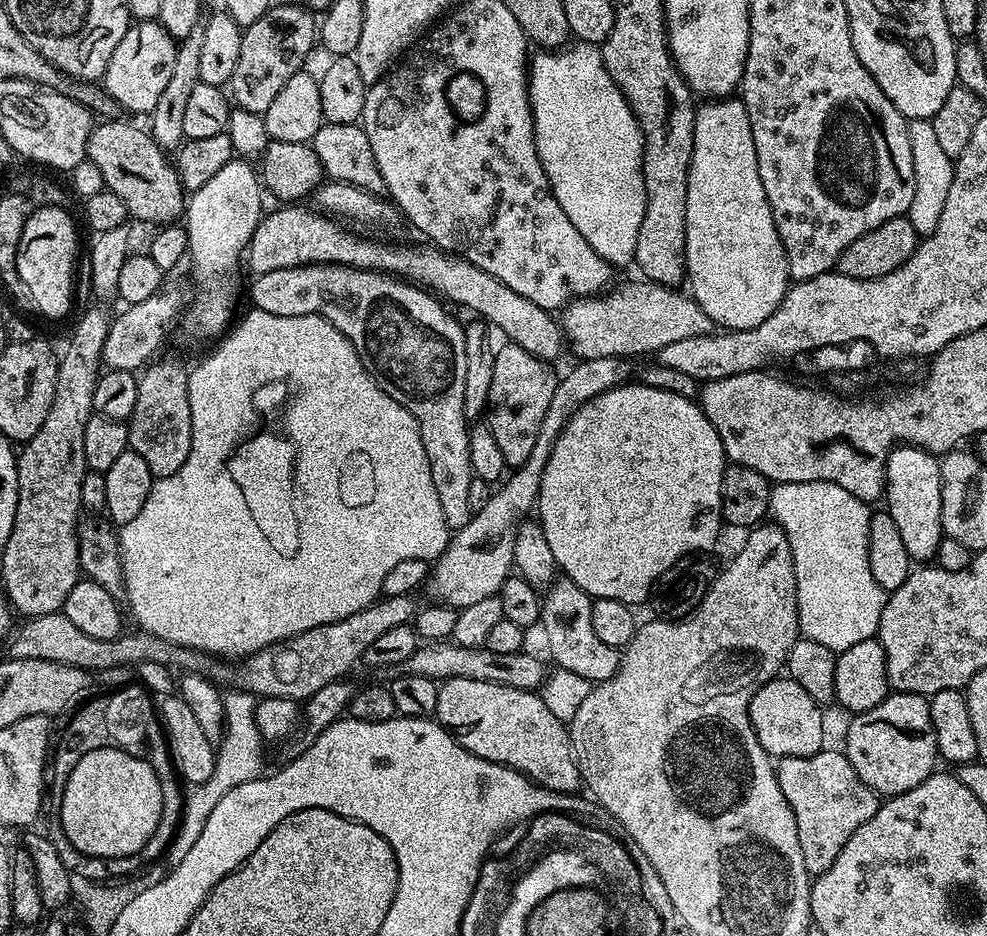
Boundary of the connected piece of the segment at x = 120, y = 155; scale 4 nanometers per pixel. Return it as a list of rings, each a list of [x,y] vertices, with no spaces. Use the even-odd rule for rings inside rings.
[[[108,118],[103,122],[97,123],[95,127],[93,127],[90,138],[88,139],[87,159],[92,160],[94,162],[94,166],[98,166],[98,170],[102,170],[102,174],[104,175],[105,189],[108,189],[114,194],[118,194],[118,198],[122,198],[122,202],[126,202],[129,217],[136,219],[137,216],[138,219],[145,220],[146,223],[152,224],[151,226],[163,226],[165,224],[179,221],[186,211],[186,193],[184,191],[184,187],[182,186],[182,182],[180,181],[180,175],[176,172],[175,163],[173,163],[173,161],[170,159],[169,153],[165,151],[165,149],[158,146],[158,142],[152,137],[151,131],[144,129],[143,132],[138,125],[127,124],[126,121],[120,119],[121,118]]]

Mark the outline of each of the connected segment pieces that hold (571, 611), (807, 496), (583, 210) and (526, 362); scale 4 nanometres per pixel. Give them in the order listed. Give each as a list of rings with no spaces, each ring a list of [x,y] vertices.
[[[560,578],[548,585],[542,596],[540,605],[540,624],[544,628],[544,640],[548,643],[548,652],[556,659],[556,668],[570,670],[570,674],[579,674],[581,678],[586,678],[593,682],[608,680],[620,669],[621,649],[606,646],[606,642],[598,639],[598,634],[594,634],[594,622],[590,622],[592,613],[593,597],[583,592],[580,587],[570,579]]]
[[[790,482],[789,484],[777,484],[772,489],[772,497],[768,503],[771,519],[784,531],[790,542],[790,550],[794,558],[794,574],[796,575],[796,601],[798,602],[798,618],[800,619],[800,636],[805,640],[822,642],[831,652],[842,653],[850,650],[857,642],[866,642],[873,639],[879,633],[880,619],[884,609],[886,593],[878,582],[874,582],[874,574],[870,574],[870,518],[872,512],[869,505],[863,500],[854,498],[850,490],[842,490],[842,486],[834,486],[834,482]]]
[[[573,43],[567,50],[540,50],[531,57],[528,70],[528,100],[532,103],[532,121],[534,122],[534,134],[536,135],[536,149],[538,158],[544,167],[544,173],[552,187],[554,198],[562,210],[566,210],[566,218],[574,222],[578,234],[590,242],[590,246],[601,256],[607,264],[619,266],[619,264],[631,265],[636,258],[636,247],[638,246],[638,230],[642,227],[642,218],[646,218],[646,182],[642,174],[644,165],[644,139],[640,124],[634,118],[622,90],[610,78],[606,66],[602,62],[602,54],[599,47],[594,44]]]
[[[511,342],[501,345],[501,348],[495,349],[494,382],[490,382],[486,423],[498,441],[508,468],[515,470],[522,467],[526,458],[530,458],[530,450],[534,450],[542,418],[546,418],[546,410],[550,410],[550,398],[554,398],[558,372],[552,369],[555,367],[549,361],[540,360],[534,354],[522,350],[522,346]]]

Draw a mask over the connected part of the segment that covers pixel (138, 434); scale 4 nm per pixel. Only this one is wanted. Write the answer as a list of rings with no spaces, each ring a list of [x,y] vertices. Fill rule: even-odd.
[[[160,360],[149,363],[139,373],[136,385],[138,398],[134,398],[134,410],[128,417],[128,447],[150,466],[153,478],[172,476],[182,470],[182,462],[190,455],[192,445],[192,415],[188,392],[189,369],[180,360]]]

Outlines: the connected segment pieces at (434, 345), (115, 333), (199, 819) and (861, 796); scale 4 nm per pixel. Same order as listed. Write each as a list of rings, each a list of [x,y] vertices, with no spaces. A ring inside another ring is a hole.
[[[304,264],[300,268],[270,270],[270,274],[257,276],[251,282],[248,296],[255,311],[278,314],[282,318],[320,316],[352,343],[362,366],[372,375],[374,382],[386,390],[398,406],[406,406],[406,410],[414,414],[418,434],[422,434],[426,462],[430,462],[430,478],[434,478],[434,491],[442,506],[442,518],[446,518],[449,529],[466,526],[473,514],[469,505],[469,487],[473,478],[468,437],[470,421],[464,417],[462,410],[462,390],[466,387],[466,342],[462,324],[447,312],[449,309],[431,291],[405,279],[382,272],[348,268],[345,264]]]
[[[161,287],[160,291],[146,298],[146,302],[127,305],[123,309],[125,312],[113,319],[110,330],[106,334],[102,361],[105,369],[135,373],[143,369],[157,355],[155,352],[163,346],[164,339],[171,334],[172,327],[178,324],[186,308],[186,296],[183,296],[178,289],[168,287]]]
[[[235,690],[228,692],[224,697],[224,731],[226,733],[223,740],[219,741],[216,754],[216,769],[214,774],[205,784],[195,785],[185,795],[184,811],[180,817],[180,827],[176,829],[176,835],[172,838],[171,851],[176,854],[183,854],[198,842],[198,834],[202,834],[202,826],[206,826],[206,818],[234,790],[234,786],[242,786],[251,780],[261,779],[264,768],[264,747],[266,741],[260,735],[256,725],[256,702],[257,697],[247,690]],[[261,771],[261,772],[260,772]]]
[[[821,750],[813,756],[786,756],[775,765],[778,786],[782,786],[782,794],[794,814],[794,822],[798,826],[798,846],[802,846],[802,862],[806,862],[809,877],[821,876],[830,866],[834,866],[834,858],[842,854],[842,846],[850,842],[850,834],[862,826],[880,808],[881,797],[850,766],[847,756],[843,751],[828,752]]]

